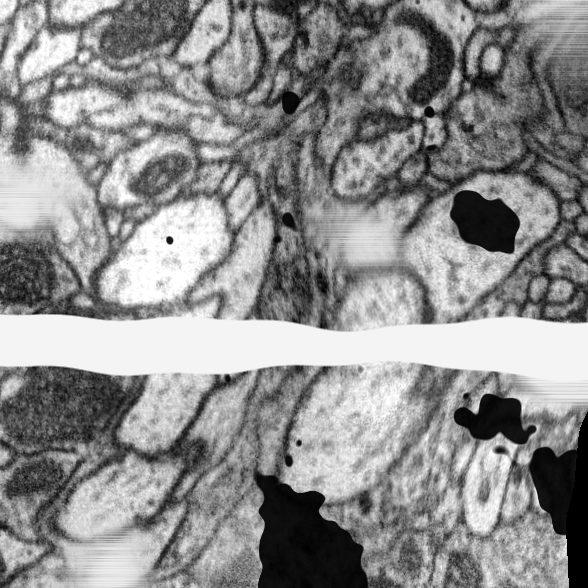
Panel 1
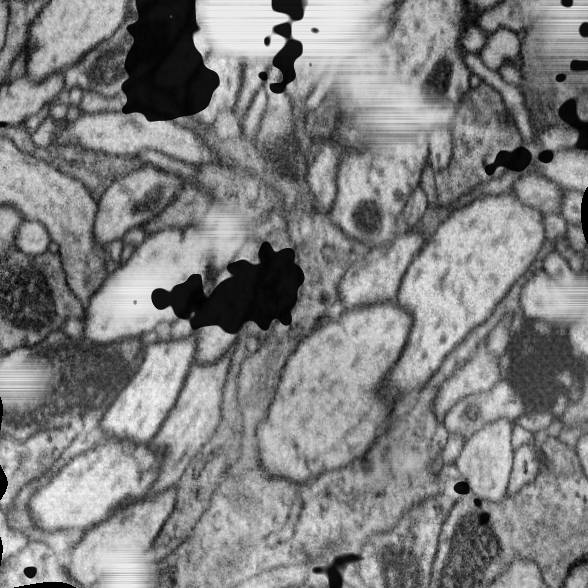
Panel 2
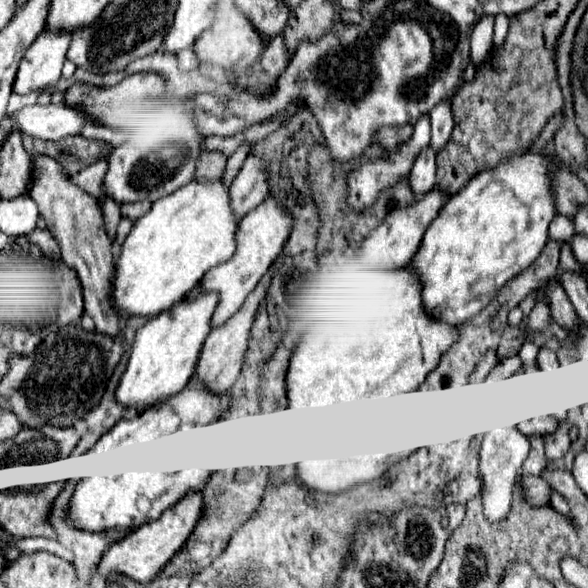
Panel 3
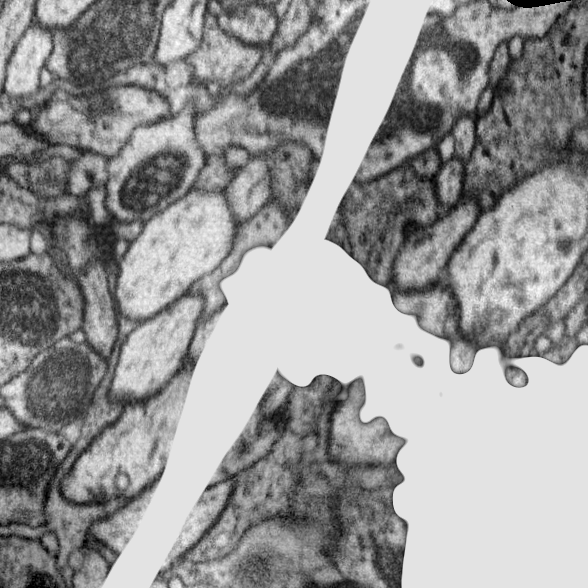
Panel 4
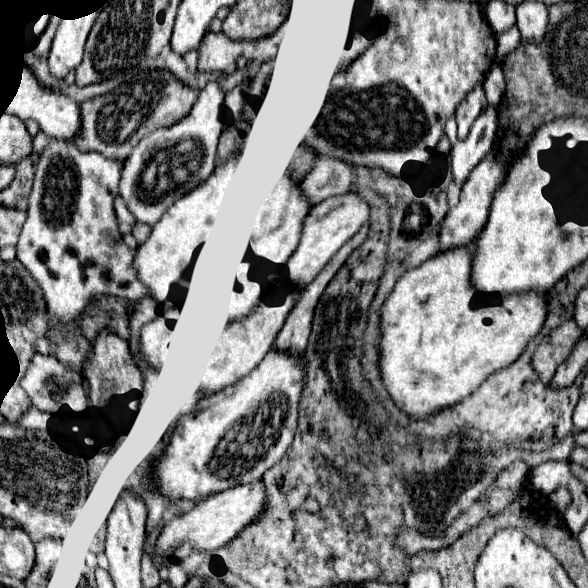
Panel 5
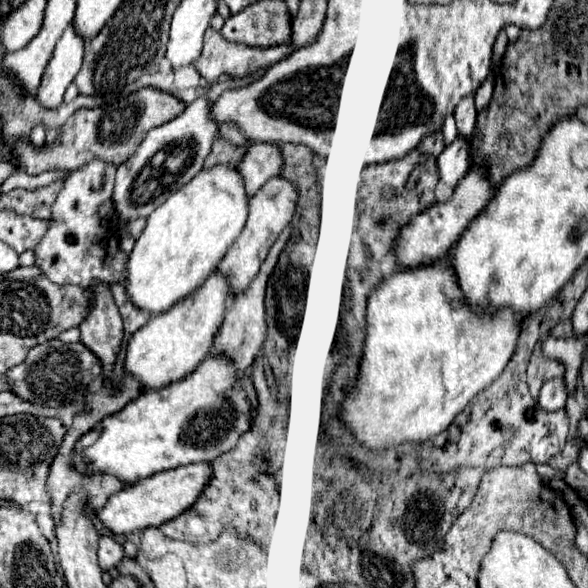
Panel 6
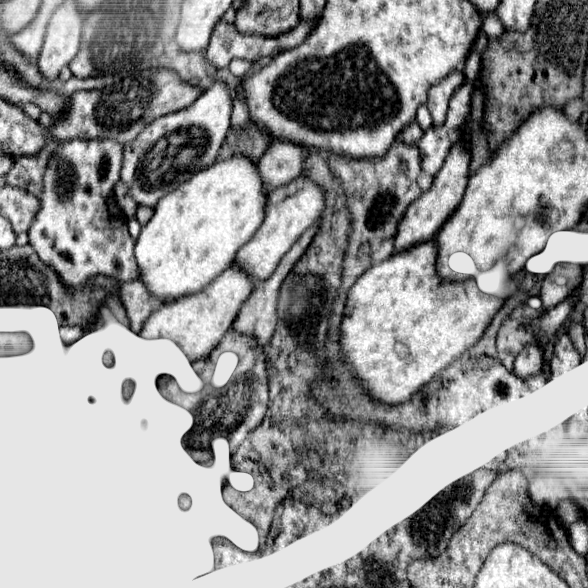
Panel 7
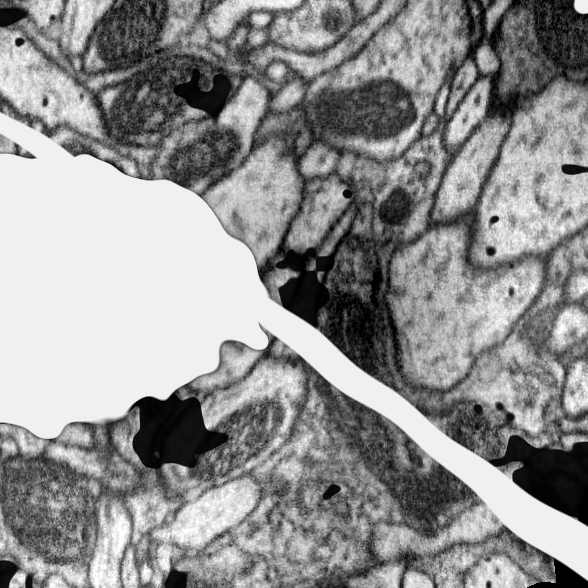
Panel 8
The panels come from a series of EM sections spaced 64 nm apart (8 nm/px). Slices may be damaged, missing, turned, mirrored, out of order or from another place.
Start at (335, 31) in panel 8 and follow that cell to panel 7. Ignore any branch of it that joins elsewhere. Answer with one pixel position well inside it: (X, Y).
(272, 9)

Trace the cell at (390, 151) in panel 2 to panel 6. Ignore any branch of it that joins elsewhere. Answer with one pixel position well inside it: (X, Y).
(449, 129)

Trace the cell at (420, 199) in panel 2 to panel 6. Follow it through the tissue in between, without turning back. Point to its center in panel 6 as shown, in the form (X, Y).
(453, 161)

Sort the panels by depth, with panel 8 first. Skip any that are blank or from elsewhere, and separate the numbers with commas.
8, 5, 7, 6, 4, 3, 1, 2

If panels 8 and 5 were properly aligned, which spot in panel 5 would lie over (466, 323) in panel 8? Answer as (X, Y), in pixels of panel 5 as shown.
(478, 339)

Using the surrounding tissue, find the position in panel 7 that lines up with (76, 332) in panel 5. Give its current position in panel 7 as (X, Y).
(83, 326)

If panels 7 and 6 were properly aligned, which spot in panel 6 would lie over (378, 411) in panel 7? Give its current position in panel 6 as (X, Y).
(409, 441)

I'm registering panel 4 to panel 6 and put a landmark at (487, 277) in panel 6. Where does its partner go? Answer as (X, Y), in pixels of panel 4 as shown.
(484, 286)

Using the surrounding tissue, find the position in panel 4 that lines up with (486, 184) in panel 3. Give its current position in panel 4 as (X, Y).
(510, 208)

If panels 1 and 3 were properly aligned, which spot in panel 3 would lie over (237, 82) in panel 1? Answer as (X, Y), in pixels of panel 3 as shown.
(221, 68)

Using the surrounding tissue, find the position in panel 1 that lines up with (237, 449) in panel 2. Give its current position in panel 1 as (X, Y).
(238, 476)

